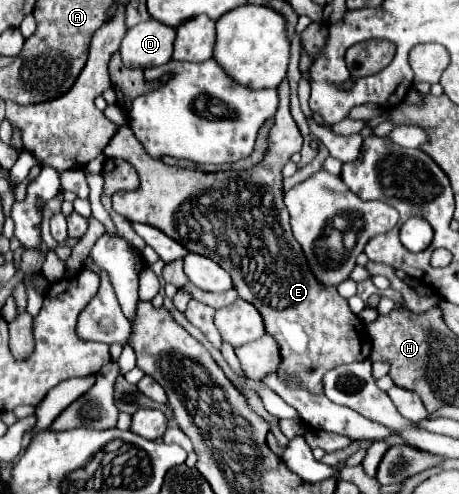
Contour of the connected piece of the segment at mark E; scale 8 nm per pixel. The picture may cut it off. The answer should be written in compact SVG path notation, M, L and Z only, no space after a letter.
M283 80L281 86L279 86L279 108L277 108L277 114L275 114L275 126L273 126L273 130L271 130L271 134L269 134L269 152L267 152L269 156L265 156L263 162L257 164L257 166L253 166L251 170L241 170L241 172L227 170L227 172L211 172L211 174L207 174L207 172L199 172L199 170L183 170L183 168L167 166L167 164L163 164L161 160L155 160L155 158L151 158L151 156L145 154L145 150L139 146L137 138L133 136L133 132L131 132L131 128L129 128L129 124L127 124L125 112L123 112L119 106L107 106L105 116L107 116L109 120L113 120L113 124L117 124L117 132L115 132L113 140L105 146L105 156L107 158L123 159L127 160L127 162L131 162L131 164L135 166L139 178L141 178L141 188L139 188L137 192L117 192L117 194L113 196L113 210L115 210L117 214L125 216L129 222L141 222L141 224L155 226L155 228L159 228L163 234L167 234L169 238L173 238L175 242L179 242L181 246L185 246L189 252L209 256L213 262L221 264L221 266L231 274L233 286L235 286L235 290L239 292L239 298L245 300L245 302L249 302L249 304L253 304L253 306L261 312L261 318L265 320L265 332L277 340L279 352L281 352L281 368L279 368L281 374L293 374L293 372L295 372L297 376L301 376L301 378L299 378L299 380L301 380L301 382L299 382L301 386L305 386L305 388L307 388L309 392L313 392L313 394L323 394L321 378L323 378L323 374L325 374L327 370L333 370L333 368L339 366L339 364L347 364L347 362L357 362L357 360L369 358L369 354L371 354L371 342L369 342L369 334L367 334L367 330L365 330L365 324L349 310L347 300L341 298L341 296L337 294L335 288L325 288L325 284L321 284L321 282L313 276L313 272L309 272L309 264L307 264L307 260L305 260L305 254L301 252L301 246L297 244L295 236L291 234L289 214L287 214L287 208L285 208L285 202L283 202L283 174L281 174L281 170L283 170L283 166L291 160L291 156L293 156L295 152L301 150L301 146L303 146L303 136L301 136L301 132L299 132L295 120L293 120L291 114L289 114L289 84L287 84L287 80Z

